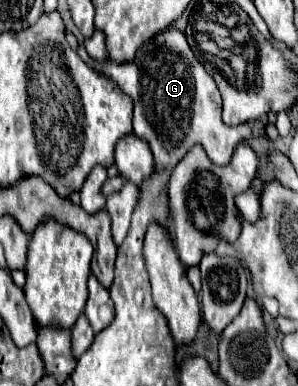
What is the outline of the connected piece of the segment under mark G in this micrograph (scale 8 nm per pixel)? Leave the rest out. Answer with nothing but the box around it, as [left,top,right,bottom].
[78,29,252,169]

